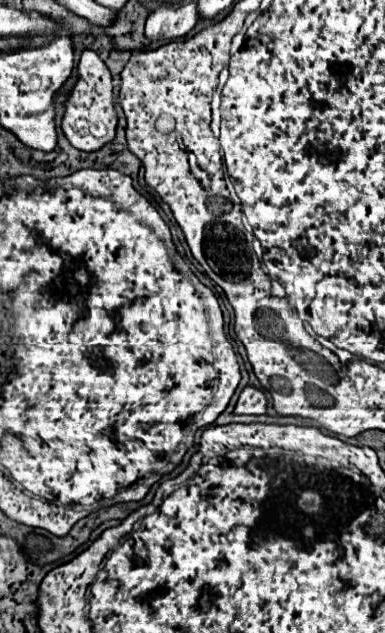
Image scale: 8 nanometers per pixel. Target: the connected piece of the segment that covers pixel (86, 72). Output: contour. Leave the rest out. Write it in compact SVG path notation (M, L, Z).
M85 50L81 54L79 80L65 104L67 110L63 116L63 132L77 150L97 152L105 144L113 142L115 130L117 130L117 112L113 106L113 84L111 82L113 82L113 78L111 78L105 62L93 50Z

